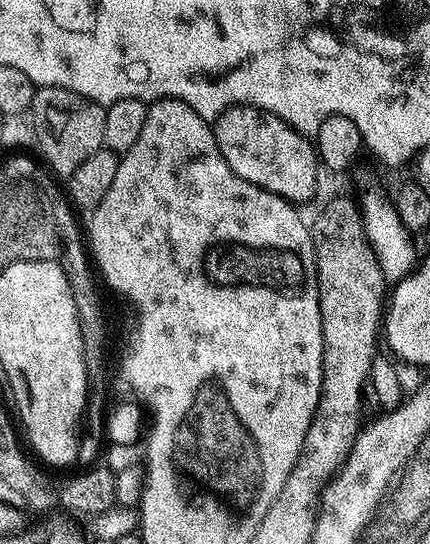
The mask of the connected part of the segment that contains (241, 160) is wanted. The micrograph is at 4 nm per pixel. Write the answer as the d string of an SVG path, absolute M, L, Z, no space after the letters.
M231 106L214 123L216 143L226 156L226 164L242 180L282 196L287 202L301 204L316 194L322 163L311 137L302 135L289 122L258 106Z

